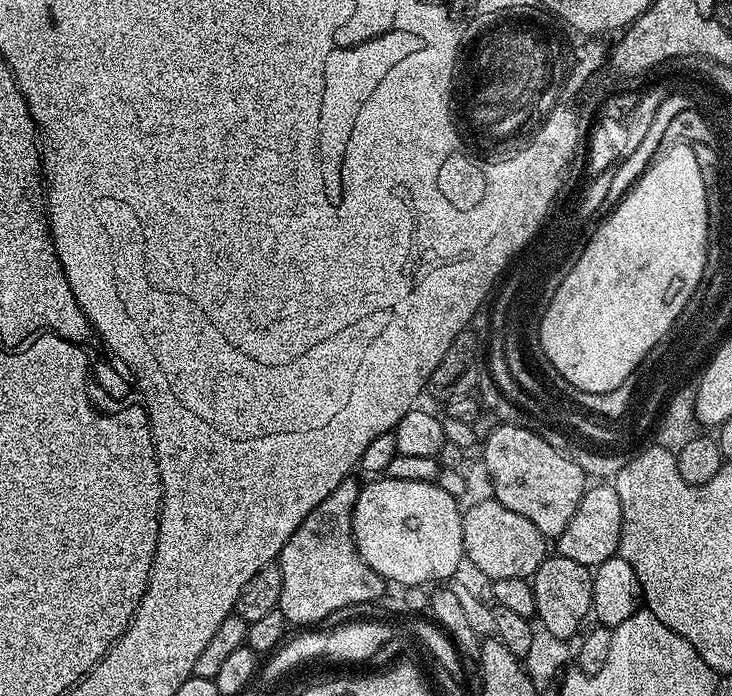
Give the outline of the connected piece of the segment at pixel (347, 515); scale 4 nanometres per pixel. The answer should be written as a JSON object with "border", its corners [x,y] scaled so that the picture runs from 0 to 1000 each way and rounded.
{"border":[[[477,687],[462,693],[462,698],[413,744],[413,756],[396,767],[396,779],[383,792],[385,859],[381,875],[395,898],[432,899],[445,882],[456,882],[456,876],[467,876],[467,871],[526,861],[526,833],[500,813],[481,777],[481,734],[493,703],[484,691]]]}

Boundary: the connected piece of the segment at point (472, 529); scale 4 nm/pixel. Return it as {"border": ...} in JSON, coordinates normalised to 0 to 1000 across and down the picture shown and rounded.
{"border":[[[675,716],[656,718],[645,724],[633,737],[631,773],[638,809],[645,809],[668,835],[680,830],[713,830],[721,833],[740,813],[745,799],[750,797],[750,777],[724,750],[724,744],[713,744],[713,739],[702,739],[702,733],[686,727]]]}

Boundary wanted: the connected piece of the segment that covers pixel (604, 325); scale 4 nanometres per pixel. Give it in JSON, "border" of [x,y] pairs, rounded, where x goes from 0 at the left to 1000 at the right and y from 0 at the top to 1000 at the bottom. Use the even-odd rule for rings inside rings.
{"border":[[[921,207],[910,216],[910,221],[899,224],[889,231],[884,247],[878,254],[869,260],[857,276],[847,284],[846,293],[835,300],[836,305],[820,322],[820,329],[814,335],[809,333],[803,341],[803,348],[796,359],[794,359],[790,376],[784,376],[784,382],[773,394],[773,399],[768,399],[768,405],[762,411],[762,417],[757,422],[757,428],[751,428],[751,434],[746,440],[742,454],[738,457],[738,489],[740,503],[747,516],[757,526],[757,532],[762,532],[762,537],[768,537],[768,543],[773,543],[773,549],[779,549],[779,555],[784,555],[790,560],[801,560],[811,566],[822,566],[839,560],[844,555],[850,555],[850,549],[855,549],[861,540],[863,522],[872,517],[874,511],[885,501],[885,494],[896,490],[896,483],[903,483],[907,471],[915,468],[917,460],[923,457],[929,450],[929,437],[936,437],[937,427],[948,422],[949,414],[959,399],[960,385],[964,382],[966,359],[967,359],[967,284],[966,273],[960,264],[960,253],[954,241],[954,231],[949,227],[949,216],[944,207]]]}

